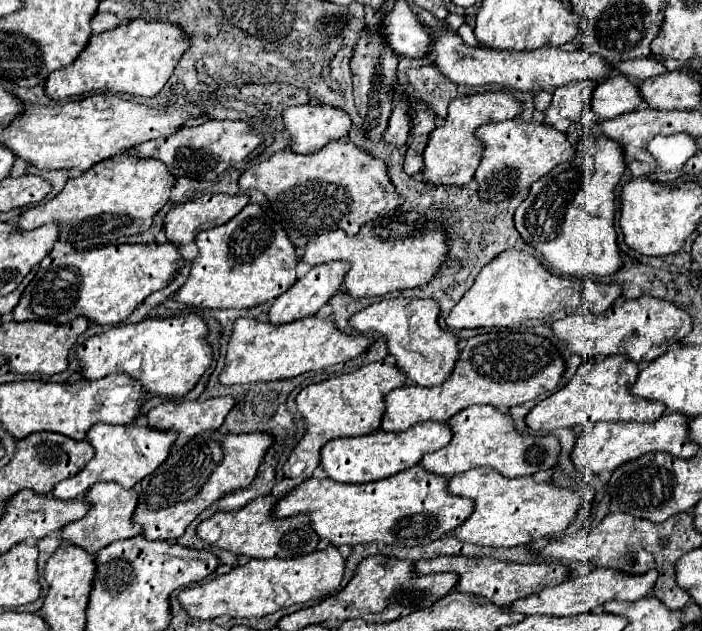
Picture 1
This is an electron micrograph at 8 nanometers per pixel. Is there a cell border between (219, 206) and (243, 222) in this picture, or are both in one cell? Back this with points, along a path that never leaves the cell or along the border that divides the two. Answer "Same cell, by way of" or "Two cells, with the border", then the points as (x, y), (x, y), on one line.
Two cells, with the border (195, 239), (197, 234), (203, 230), (226, 224), (237, 216), (239, 212), (242, 212), (247, 207), (247, 204), (250, 204)

